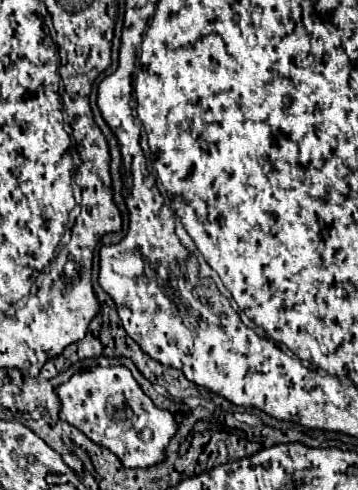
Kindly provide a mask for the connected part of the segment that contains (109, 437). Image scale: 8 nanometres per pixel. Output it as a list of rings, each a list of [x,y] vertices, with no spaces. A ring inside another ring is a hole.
[[[125,365],[75,373],[67,383],[57,387],[57,395],[61,399],[59,417],[85,433],[93,443],[107,447],[125,467],[153,467],[165,461],[165,447],[177,433],[177,421],[141,391]]]

